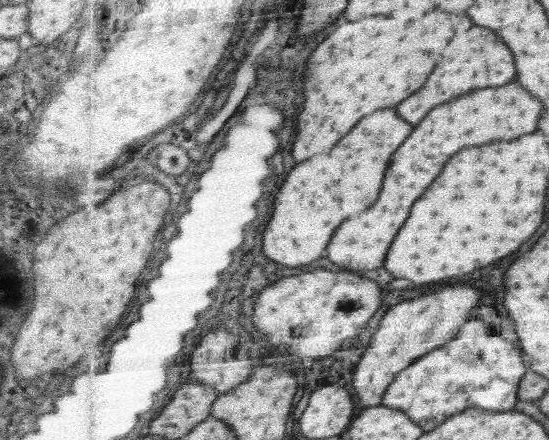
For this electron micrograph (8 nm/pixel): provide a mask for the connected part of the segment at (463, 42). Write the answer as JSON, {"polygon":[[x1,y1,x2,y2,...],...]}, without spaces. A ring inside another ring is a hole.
{"polygon":[[474,27,472,31,458,35,448,45,448,51,444,51,444,63,440,67,436,67,436,75,432,75,432,79,428,81,428,87,424,87,424,91,414,95,412,99,406,99,398,107,398,111,404,119,418,125,438,105,444,105,452,99,458,99,460,95,466,95,470,91,480,89,480,87,486,89,486,87,508,85,510,81,514,81,518,77,516,57,512,53,512,49,498,37,498,33,488,29,488,27]]}

